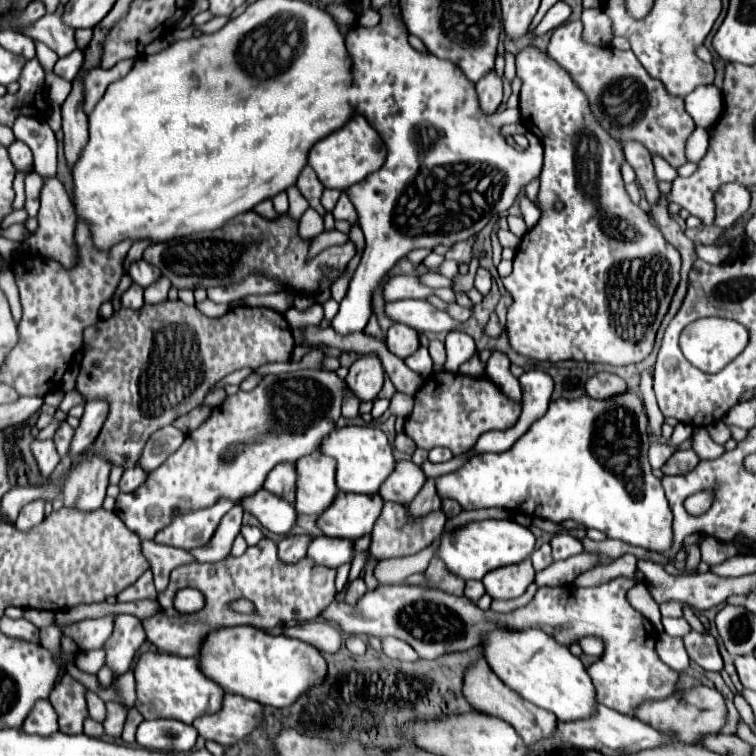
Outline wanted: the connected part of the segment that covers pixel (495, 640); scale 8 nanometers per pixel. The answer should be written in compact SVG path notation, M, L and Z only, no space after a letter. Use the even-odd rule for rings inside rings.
M534 628L524 632L496 630L490 632L482 644L484 644L486 660L494 670L494 674L500 680L504 680L506 686L518 692L524 700L556 714L560 722L574 722L594 716L598 706L596 688L584 664L580 662L580 658L570 654L566 646L558 644L552 636Z

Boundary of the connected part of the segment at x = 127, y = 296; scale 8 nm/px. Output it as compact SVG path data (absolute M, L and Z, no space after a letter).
M132 284L132 286L122 294L120 302L122 302L122 306L124 306L124 308L138 310L138 308L142 308L142 306L144 306L144 298L142 298L142 294L144 294L144 290L142 290L140 286Z

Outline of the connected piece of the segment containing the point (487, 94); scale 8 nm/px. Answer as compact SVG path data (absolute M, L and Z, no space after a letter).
M496 72L488 74L476 84L476 94L480 102L480 110L484 114L494 114L502 102L502 80L498 80Z

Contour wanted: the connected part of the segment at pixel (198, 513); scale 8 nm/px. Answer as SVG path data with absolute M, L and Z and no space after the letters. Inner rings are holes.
M220 498L216 504L192 512L174 512L174 520L156 534L156 542L182 550L204 546L216 532L222 516L234 506L232 500Z

